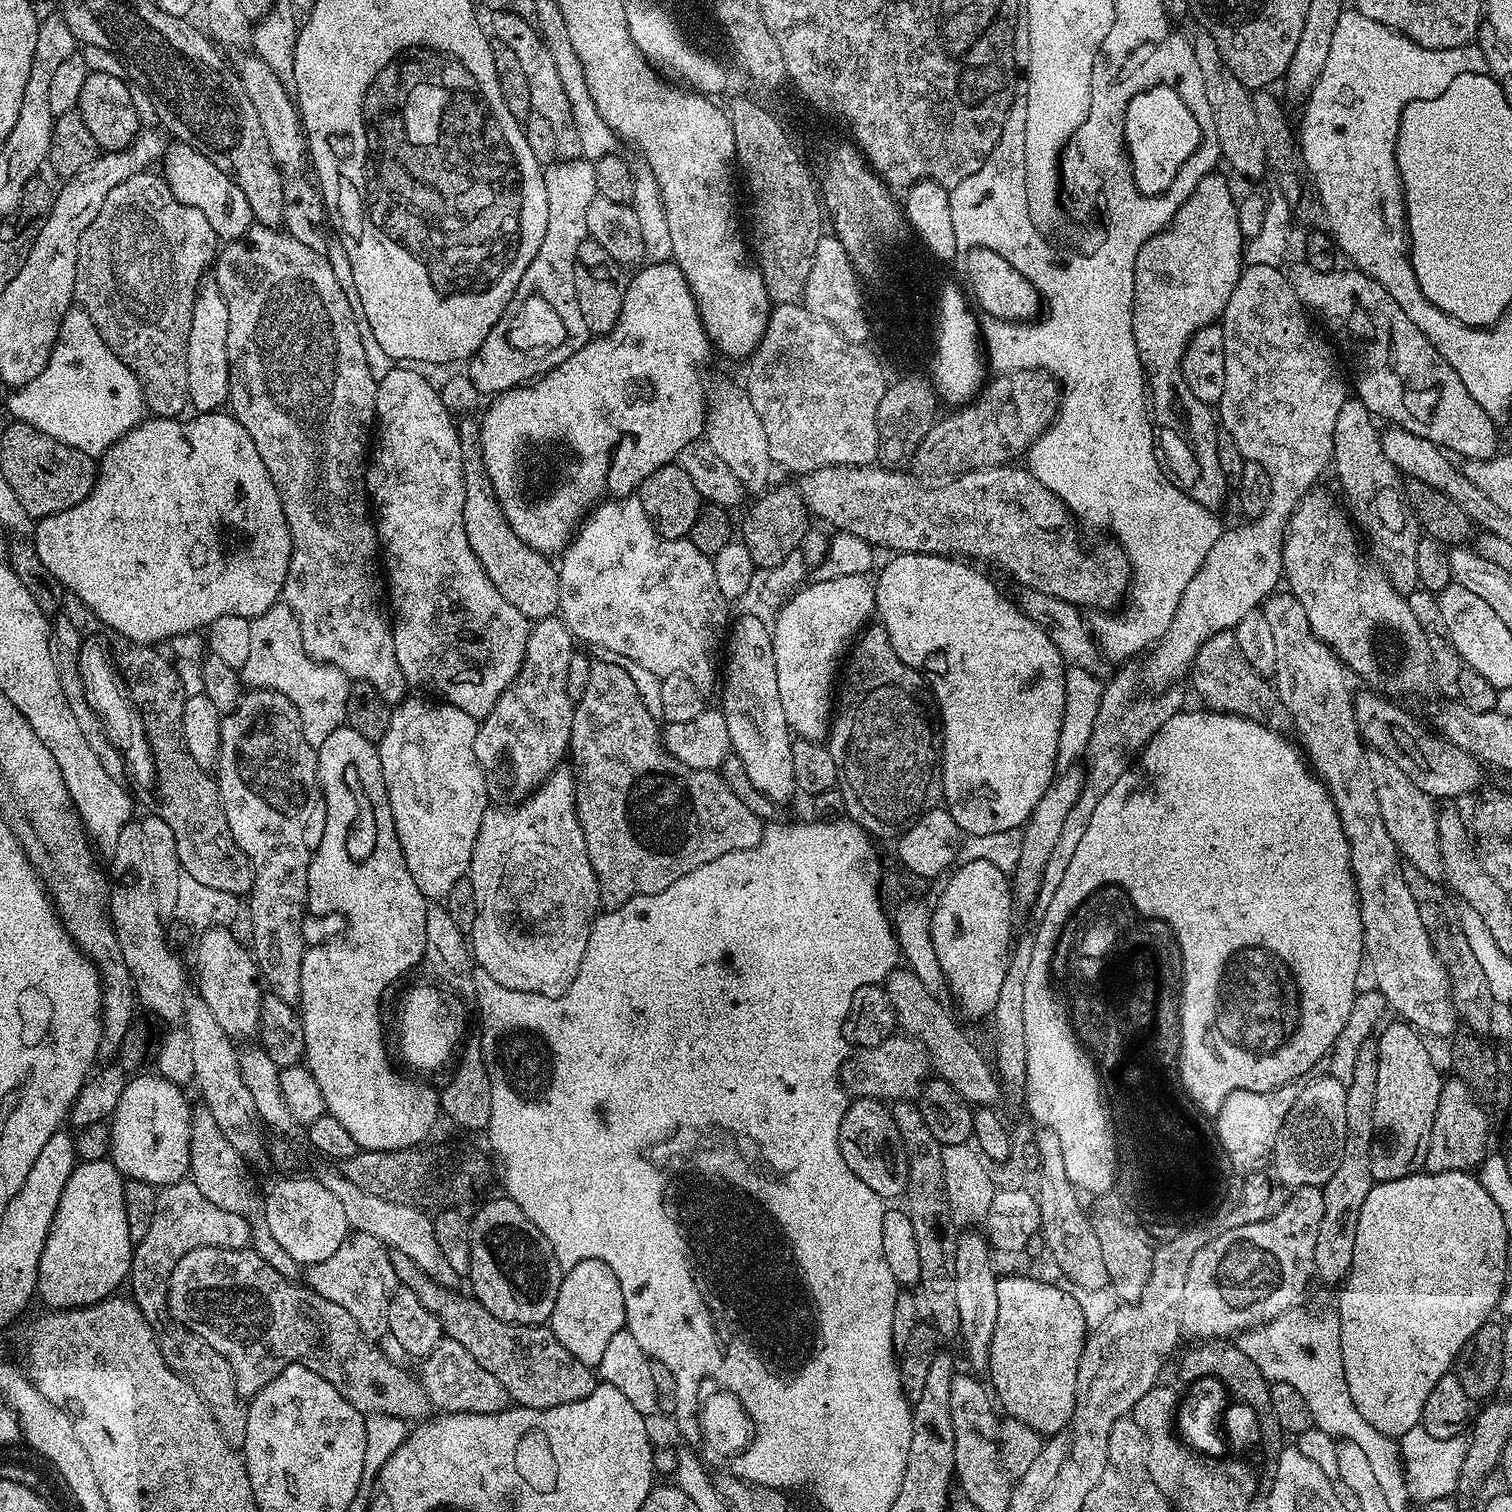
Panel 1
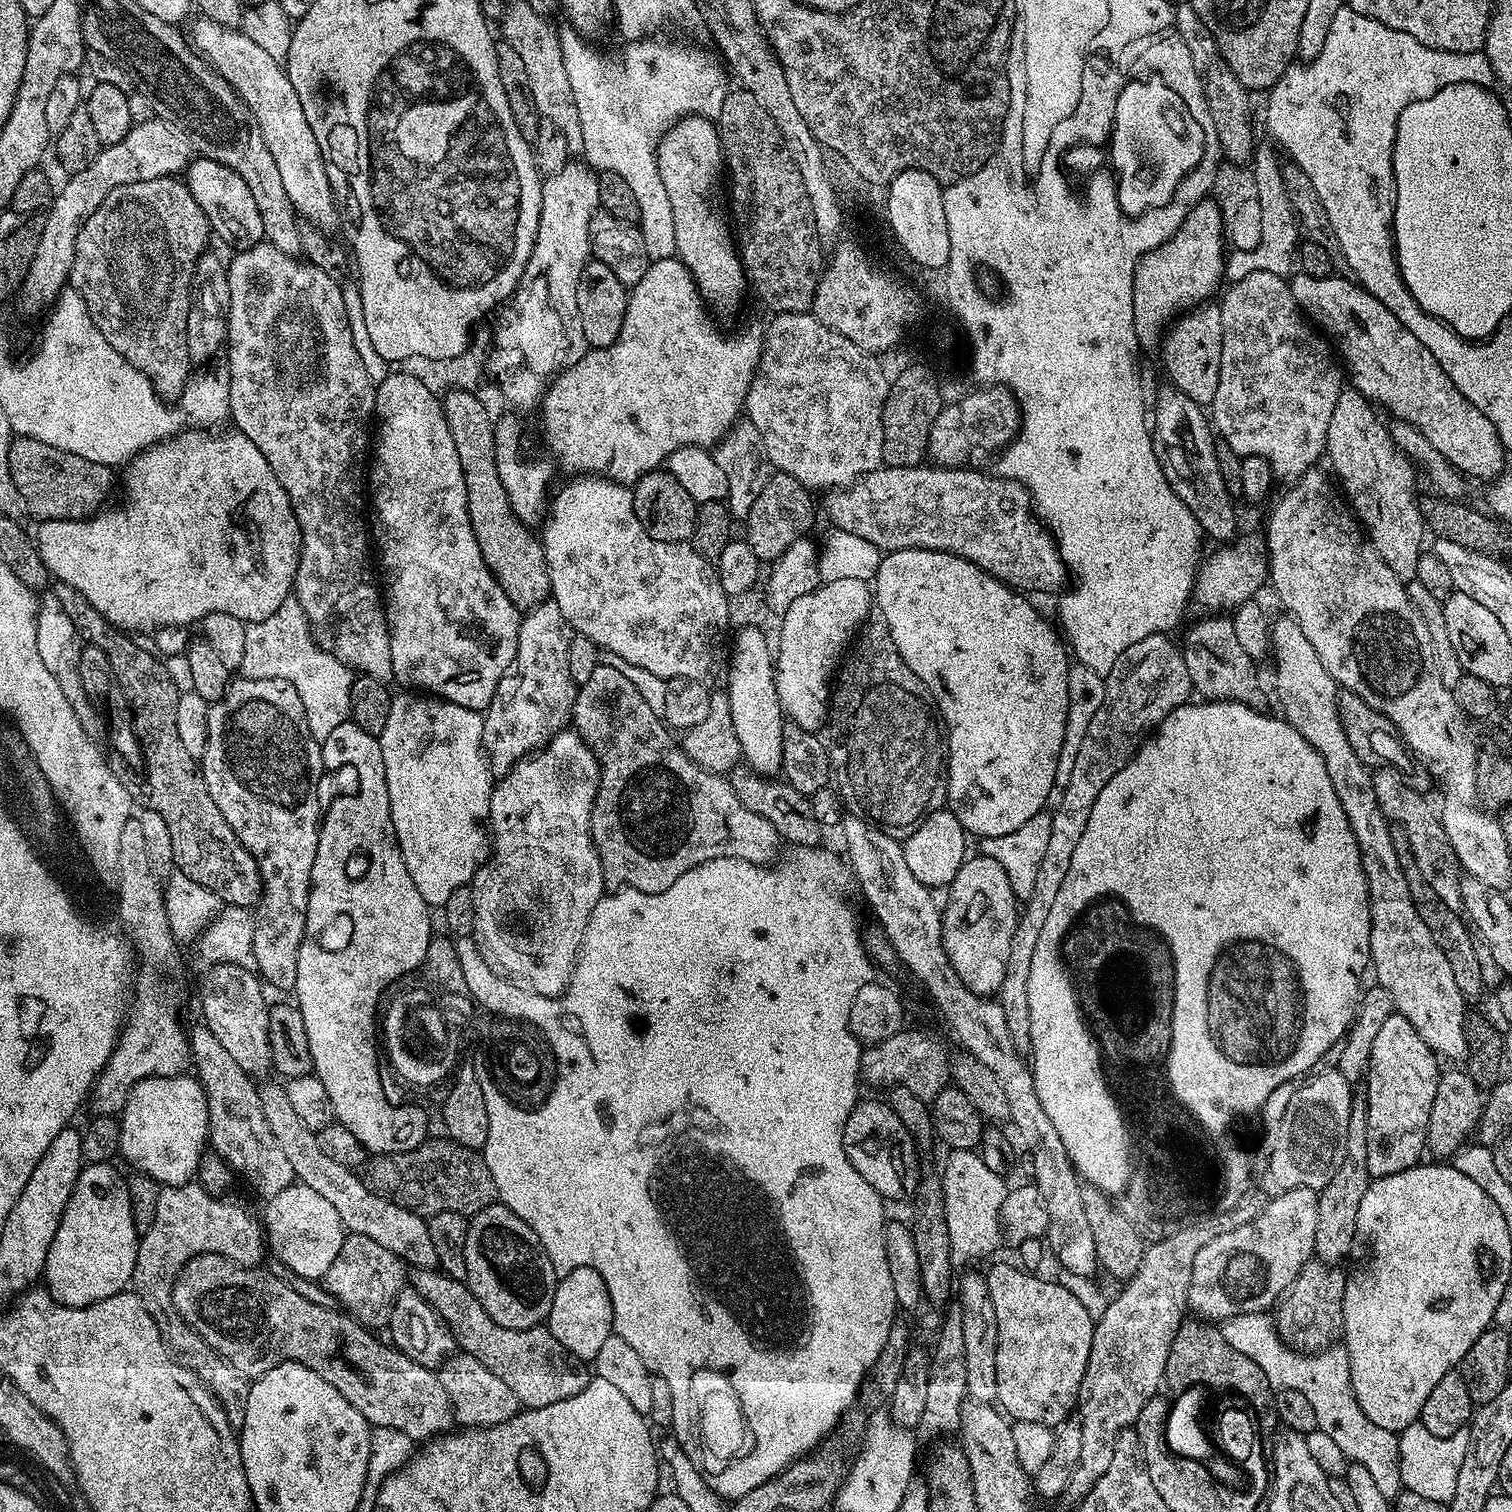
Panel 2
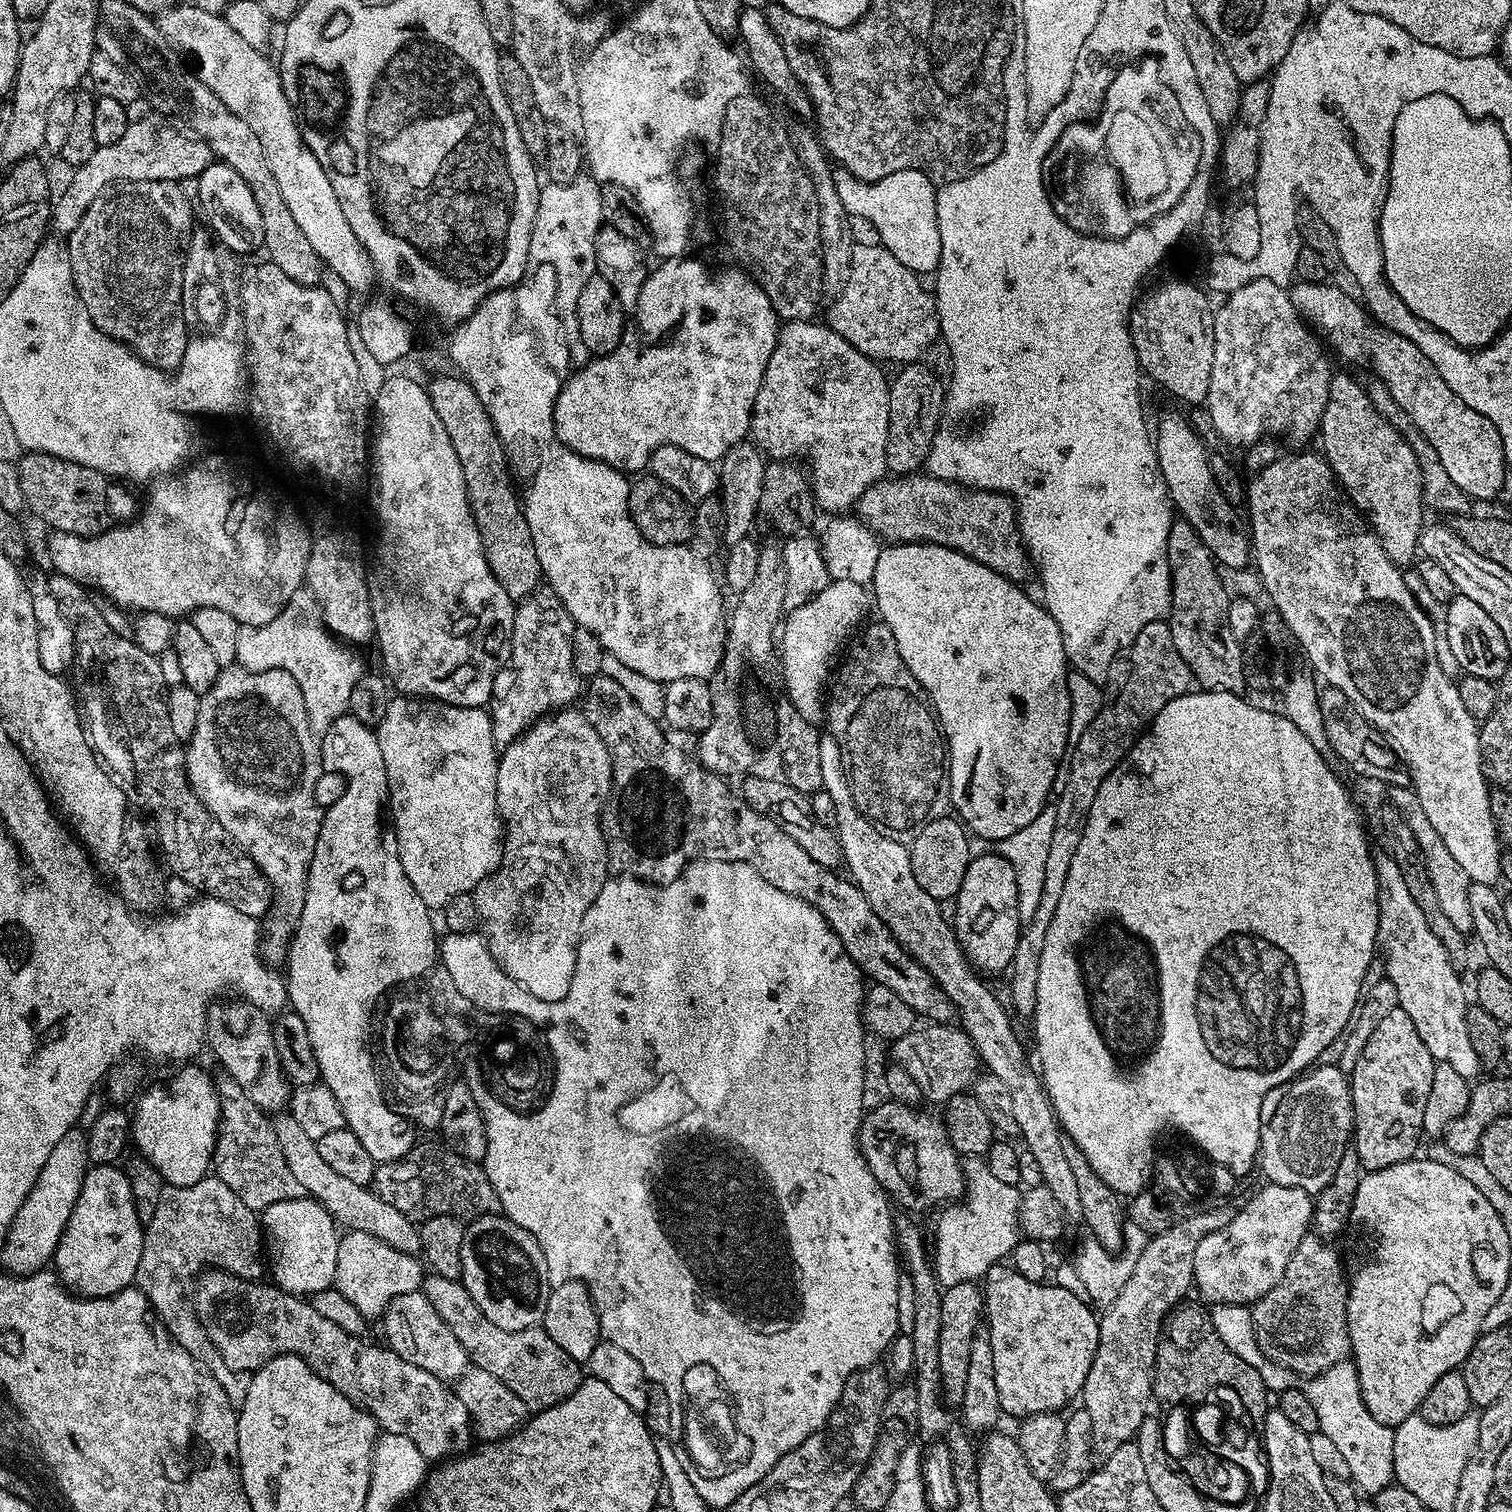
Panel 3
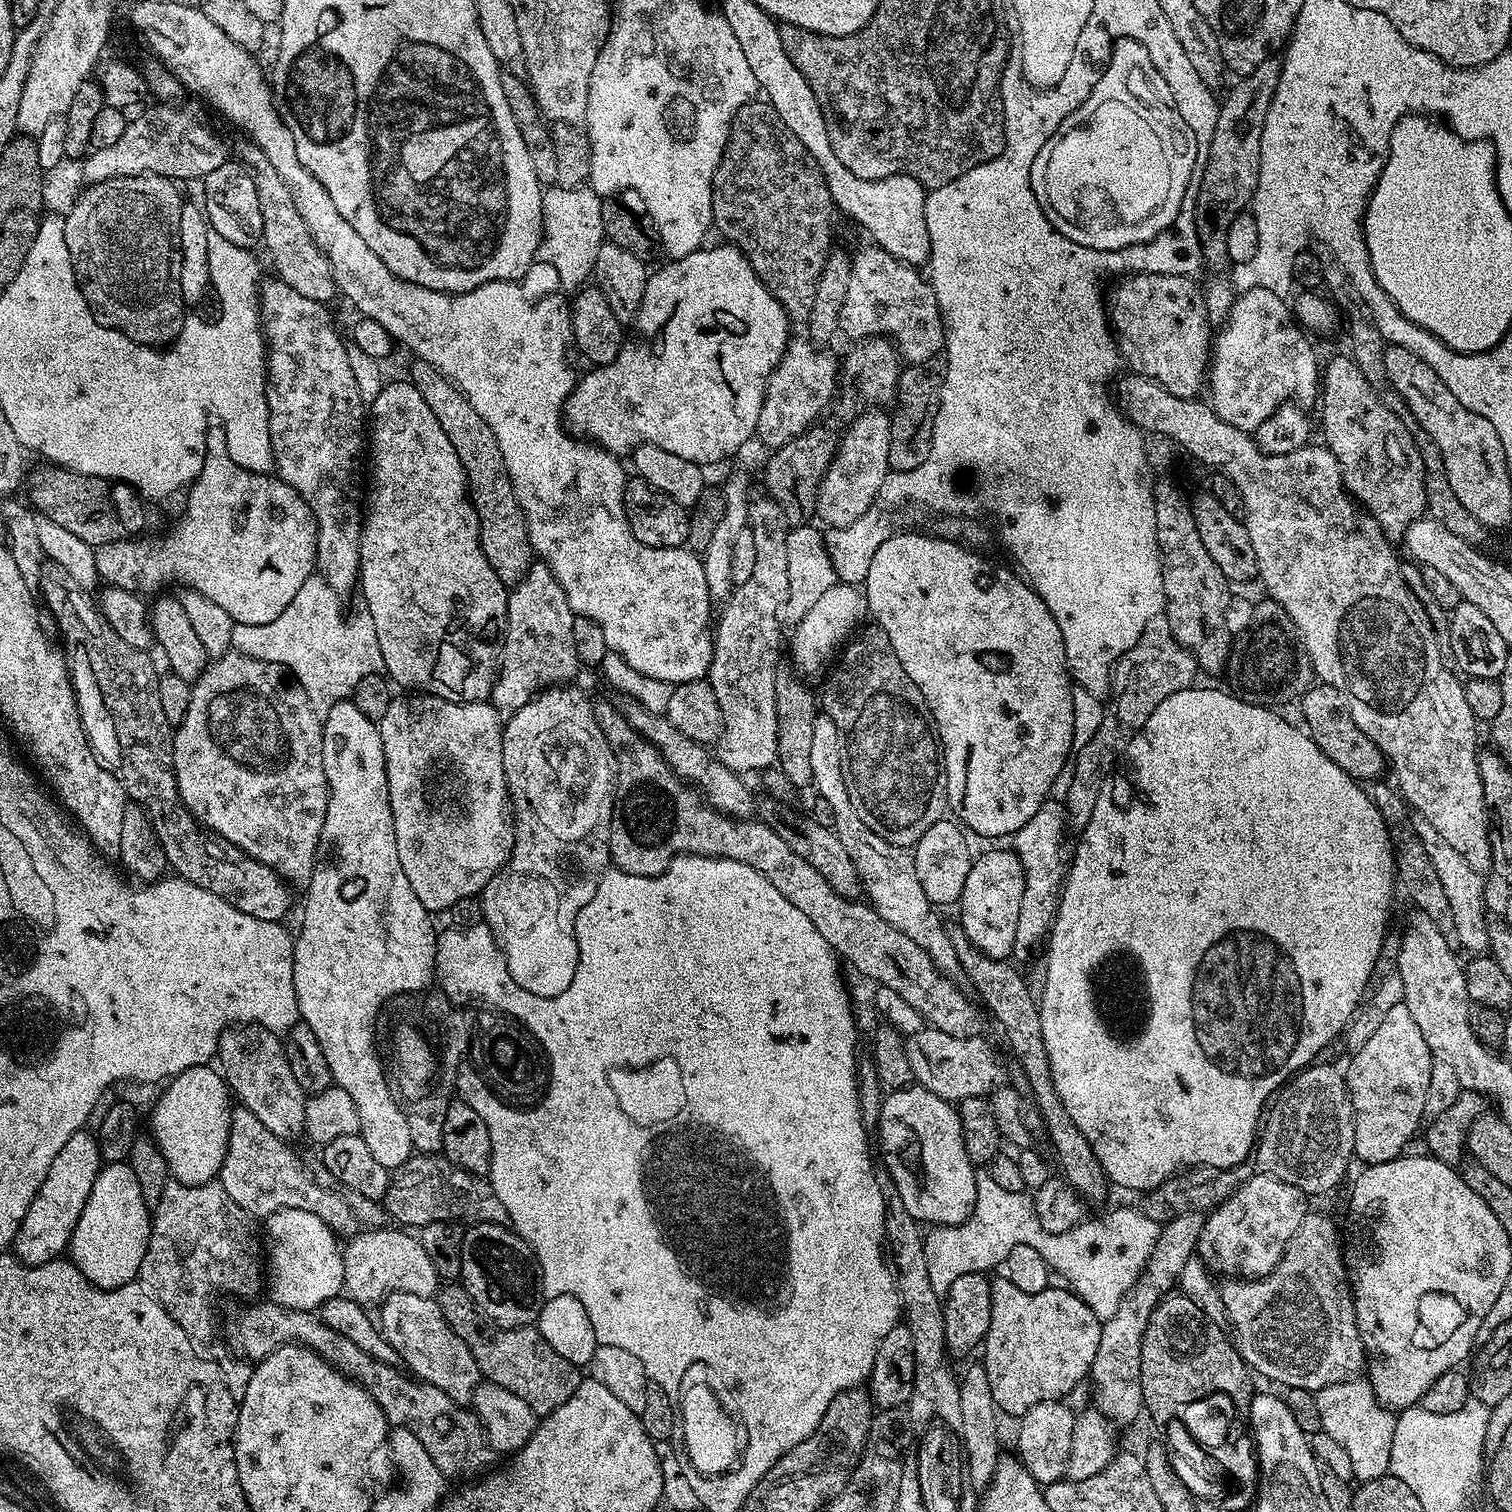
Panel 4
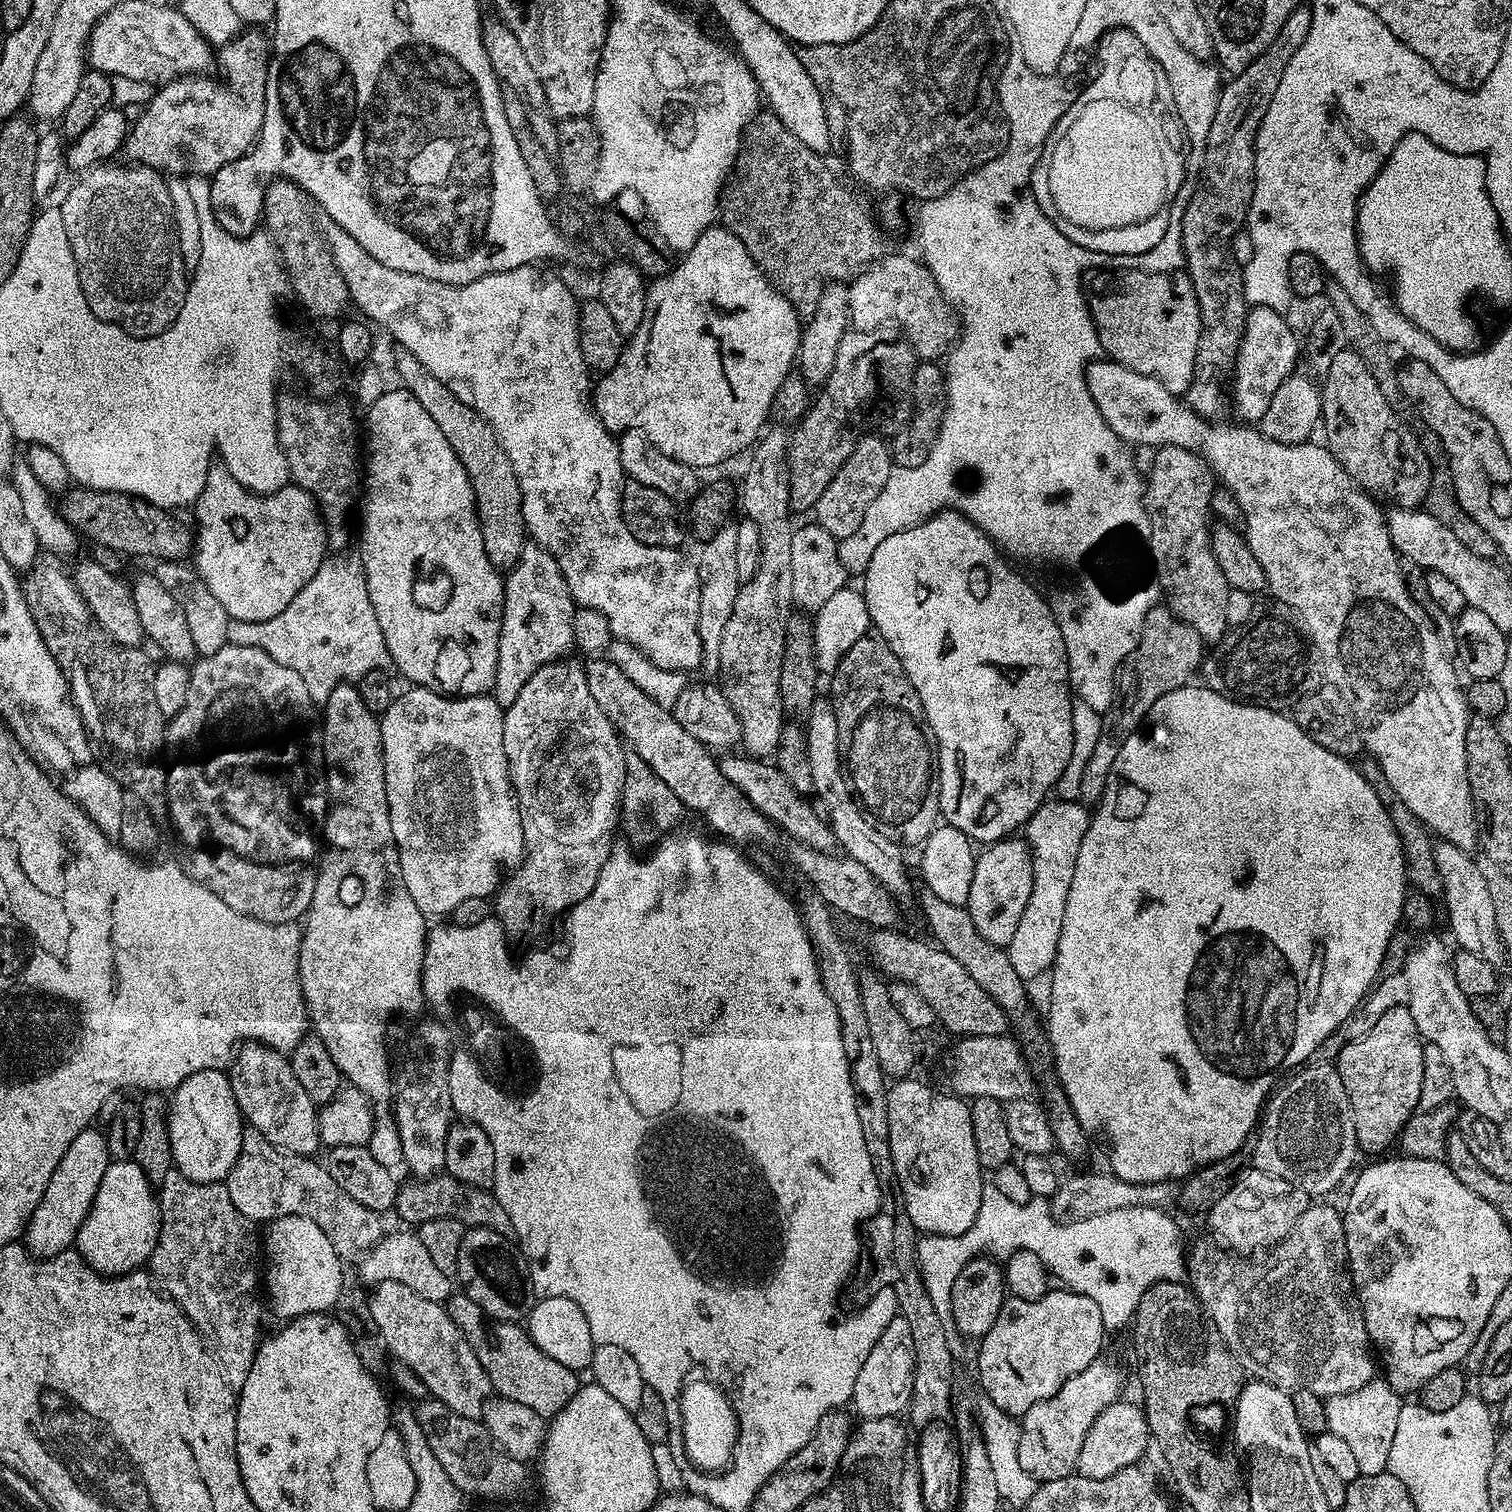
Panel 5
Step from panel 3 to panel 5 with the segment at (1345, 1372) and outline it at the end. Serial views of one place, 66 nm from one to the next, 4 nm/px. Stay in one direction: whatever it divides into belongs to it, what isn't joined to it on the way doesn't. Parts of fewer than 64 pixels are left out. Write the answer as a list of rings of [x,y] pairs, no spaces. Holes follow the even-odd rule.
[[[1373,1378],[1361,1390],[1327,1397],[1325,1404],[1329,1431],[1349,1444],[1361,1475],[1369,1476],[1387,1471],[1398,1415],[1404,1405],[1401,1395],[1385,1379]]]

